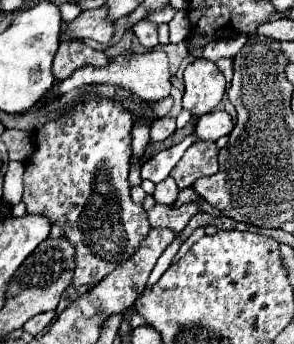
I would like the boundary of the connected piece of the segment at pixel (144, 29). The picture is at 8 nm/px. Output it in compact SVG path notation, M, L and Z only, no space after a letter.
M142 20L142 22L138 22L132 30L134 30L136 38L140 40L140 44L142 44L144 48L156 48L156 46L158 46L158 34L156 34L156 28L158 28L156 22Z

